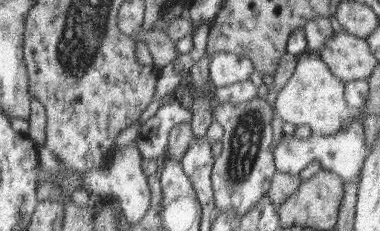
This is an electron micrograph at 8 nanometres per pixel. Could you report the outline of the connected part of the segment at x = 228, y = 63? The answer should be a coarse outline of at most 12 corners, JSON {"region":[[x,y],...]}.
{"region":[[215,52],[209,77],[217,88],[249,80],[255,64]]}

